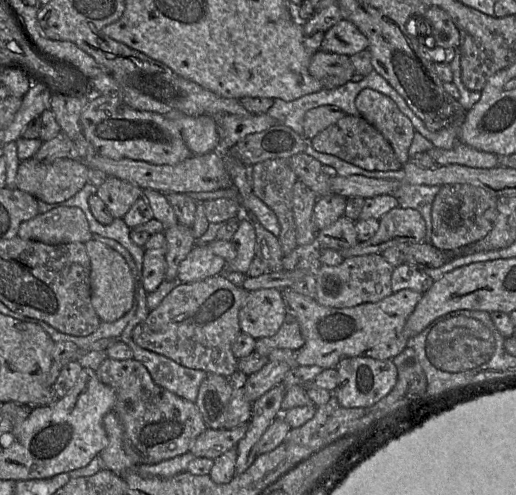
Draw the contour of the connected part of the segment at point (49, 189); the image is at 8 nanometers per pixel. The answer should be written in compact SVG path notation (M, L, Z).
M74 156L52 163L29 158L19 164L16 187L48 204L59 203L73 197L89 182L89 170Z

